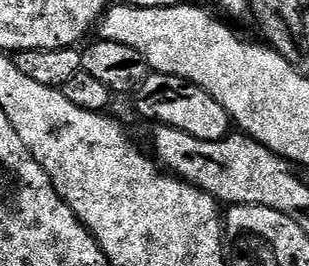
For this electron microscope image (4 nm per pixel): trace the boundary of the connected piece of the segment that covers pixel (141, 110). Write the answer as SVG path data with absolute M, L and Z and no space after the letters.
M150 72L137 86L132 97L138 115L146 117L149 123L175 127L179 131L187 131L187 135L195 139L204 141L218 141L228 137L231 132L229 112L225 110L223 103L219 103L219 99L215 99L195 83L184 81L181 77Z

